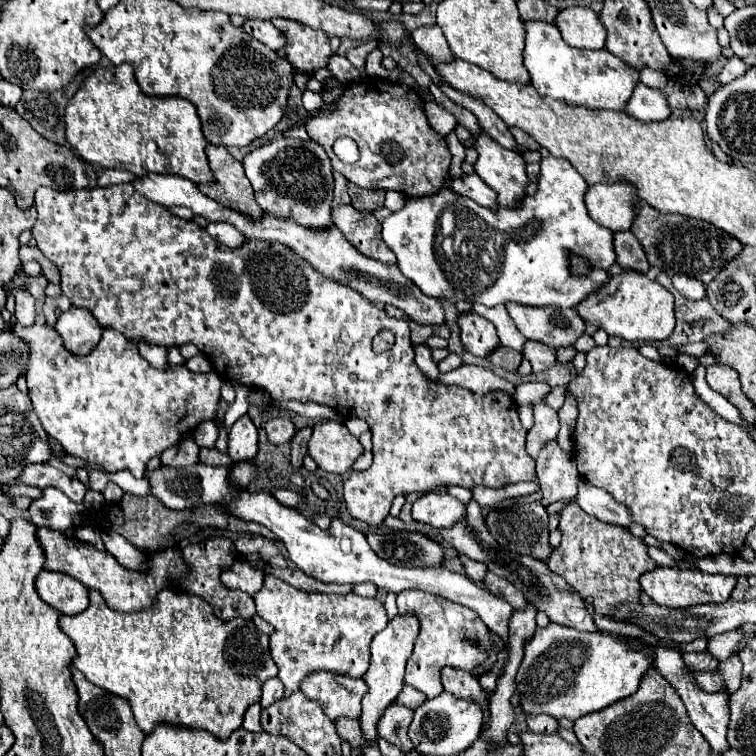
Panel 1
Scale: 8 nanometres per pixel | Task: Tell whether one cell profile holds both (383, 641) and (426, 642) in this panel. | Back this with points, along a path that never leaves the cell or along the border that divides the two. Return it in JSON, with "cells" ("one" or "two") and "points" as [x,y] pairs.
{"cells":"two","points":[[399,613],[413,613],[420,621],[420,629],[417,633],[416,641],[413,643],[412,655],[406,662],[405,684]]}

